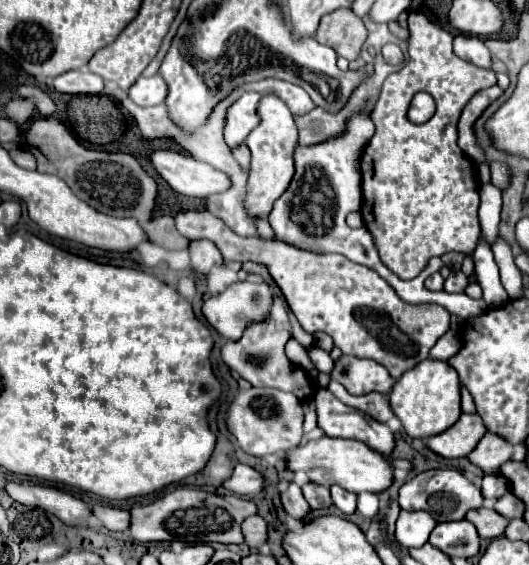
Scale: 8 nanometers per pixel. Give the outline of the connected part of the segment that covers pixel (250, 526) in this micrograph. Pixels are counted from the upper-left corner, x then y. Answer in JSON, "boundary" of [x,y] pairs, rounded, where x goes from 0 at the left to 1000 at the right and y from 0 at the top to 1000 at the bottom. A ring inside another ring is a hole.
{"boundary":[[[491,912],[469,915],[469,922],[457,929],[457,936],[465,947],[465,965],[476,972],[484,972],[507,958],[507,926]]]}

